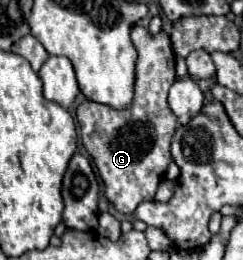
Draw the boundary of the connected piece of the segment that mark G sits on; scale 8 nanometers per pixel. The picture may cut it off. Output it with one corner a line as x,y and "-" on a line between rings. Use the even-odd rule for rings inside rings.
135,25
131,31
137,49
135,67
135,99
129,109
113,109
109,105
85,101
77,107
81,125
81,141
105,183
105,197
121,213
133,213
139,203
151,201
171,163
171,139
177,129
177,119
167,107
169,85
175,81
175,55
167,33
151,37
145,27

